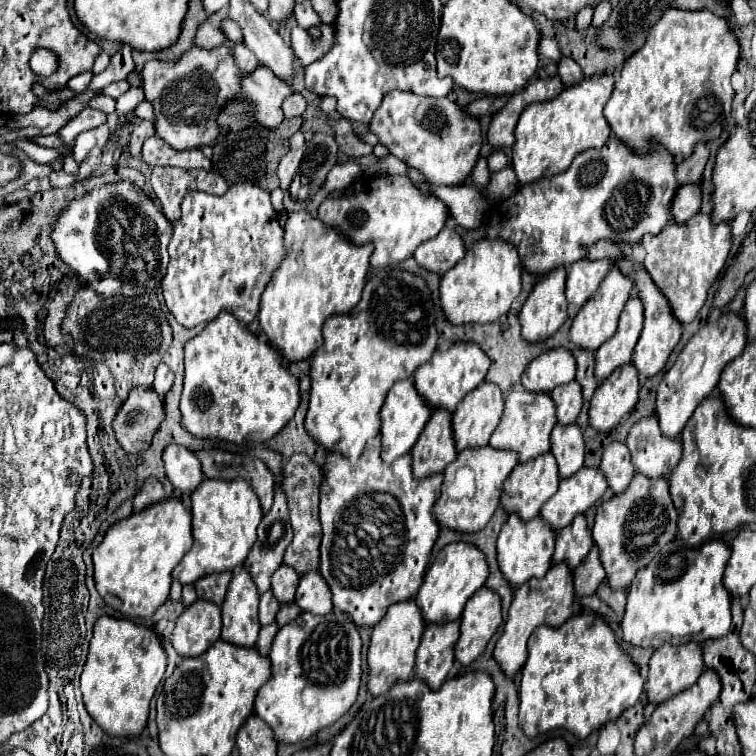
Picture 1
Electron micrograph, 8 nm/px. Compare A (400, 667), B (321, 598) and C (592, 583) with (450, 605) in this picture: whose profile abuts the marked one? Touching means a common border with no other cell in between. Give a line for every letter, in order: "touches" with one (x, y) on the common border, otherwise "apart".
A: touches (420, 610)
B: apart
C: apart

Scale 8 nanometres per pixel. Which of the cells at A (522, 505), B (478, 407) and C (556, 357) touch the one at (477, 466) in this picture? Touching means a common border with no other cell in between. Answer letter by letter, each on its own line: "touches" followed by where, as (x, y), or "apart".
A: touches (504, 481)
B: touches (473, 447)
C: apart

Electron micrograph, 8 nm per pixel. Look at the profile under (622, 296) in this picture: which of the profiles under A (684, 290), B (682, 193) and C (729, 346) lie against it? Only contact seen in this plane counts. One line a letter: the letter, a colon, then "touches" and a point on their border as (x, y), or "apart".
A: apart
B: apart
C: apart

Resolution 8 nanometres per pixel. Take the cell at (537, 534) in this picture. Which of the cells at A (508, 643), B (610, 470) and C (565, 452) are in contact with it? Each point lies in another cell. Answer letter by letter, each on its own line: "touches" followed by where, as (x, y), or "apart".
A: touches (535, 579)
B: apart
C: apart

